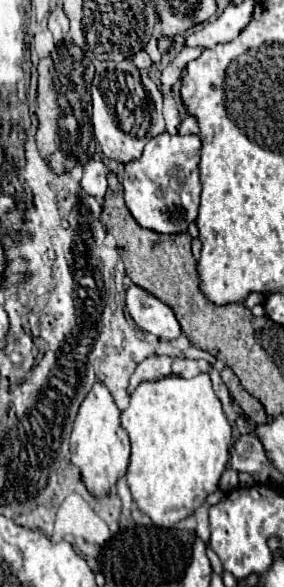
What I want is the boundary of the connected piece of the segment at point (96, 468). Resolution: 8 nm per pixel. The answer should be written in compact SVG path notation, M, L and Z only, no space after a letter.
M96 382L88 396L82 400L74 426L72 426L72 438L70 438L70 452L72 462L78 466L84 484L94 496L108 494L116 480L126 474L128 458L130 458L130 442L128 434L120 426L120 410L114 404L112 394L102 382Z

